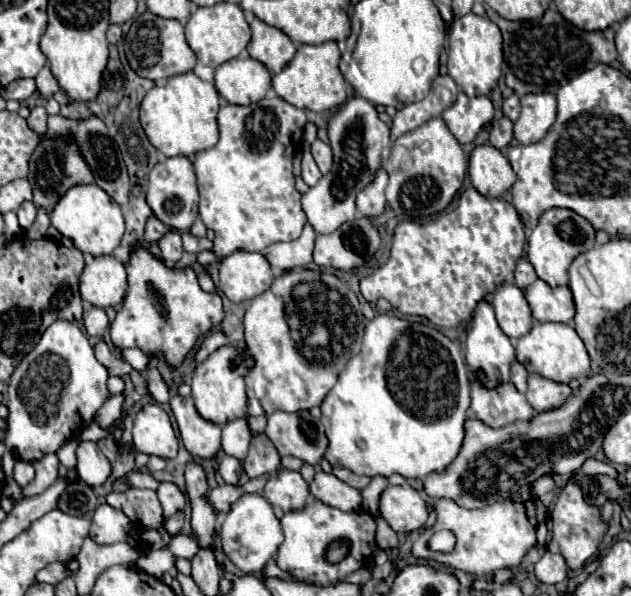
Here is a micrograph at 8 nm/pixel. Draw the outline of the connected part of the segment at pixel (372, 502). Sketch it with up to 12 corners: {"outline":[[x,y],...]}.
{"outline":[[374,476],[361,490],[362,509],[380,518],[380,494],[388,478]]}

